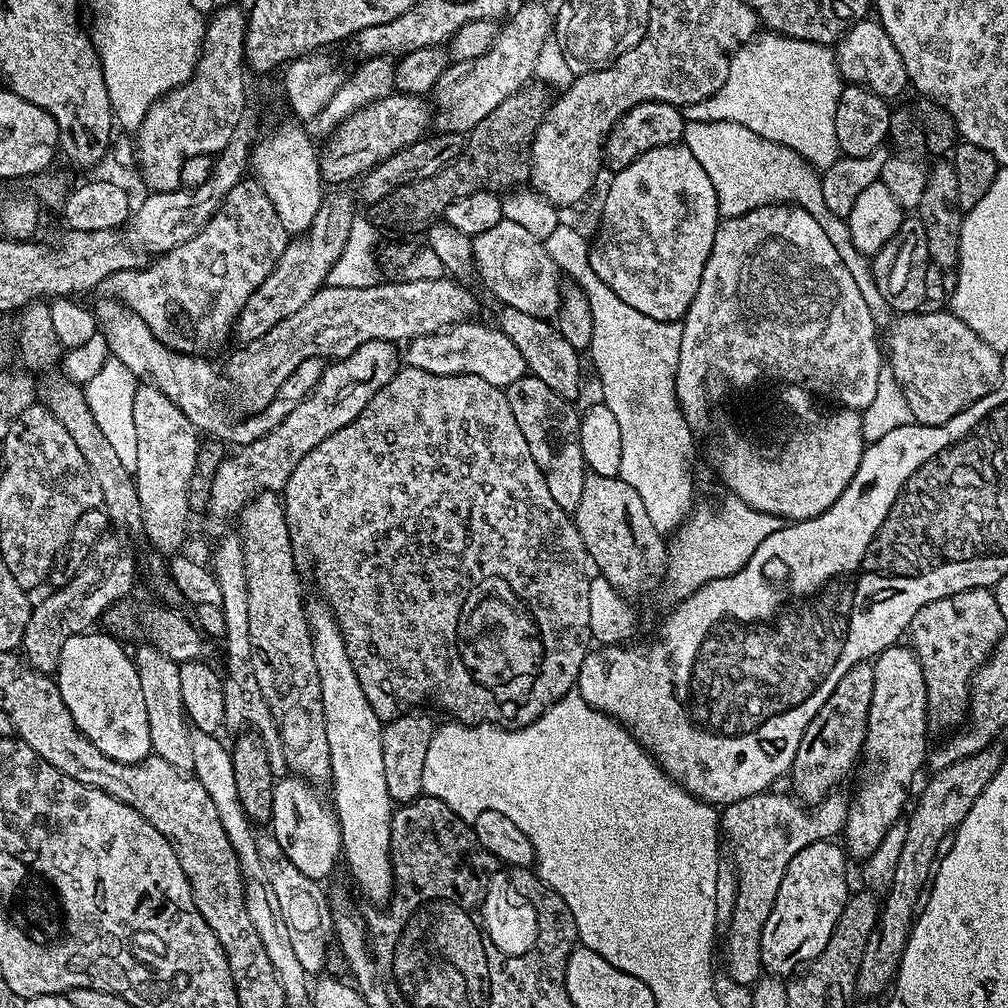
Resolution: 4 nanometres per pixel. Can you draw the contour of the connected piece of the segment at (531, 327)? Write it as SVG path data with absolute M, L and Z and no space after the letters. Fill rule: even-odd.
M504 306L499 310L498 321L496 321L497 327L520 350L520 354L526 362L527 371L544 381L548 387L552 388L566 401L575 401L580 386L579 358L581 357L577 350L570 346L566 338L562 336L551 321L524 314L513 307Z

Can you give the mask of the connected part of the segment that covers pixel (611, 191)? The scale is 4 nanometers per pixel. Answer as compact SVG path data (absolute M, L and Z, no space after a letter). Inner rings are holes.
M683 142L646 150L642 158L611 178L600 208L600 236L591 237L588 246L590 270L606 282L611 295L626 302L626 306L634 306L638 314L658 322L676 322L676 314L688 308L688 296L695 292L690 290L692 280L700 281L698 270L706 266L706 246L722 219L710 178ZM680 250L694 254L694 260L690 258L694 262L692 276L684 282L688 290L668 290L666 276L658 282L658 256L664 262L674 262L668 254L680 254Z

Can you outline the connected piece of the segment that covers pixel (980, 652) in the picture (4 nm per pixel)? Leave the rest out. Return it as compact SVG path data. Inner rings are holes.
M992 588L962 590L958 594L938 598L938 602L930 602L922 606L918 614L914 614L910 629L910 647L920 663L919 679L924 680L922 694L928 700L928 722L933 729L956 730L965 723L972 678L982 665L988 663L989 656L1004 635L1006 621L1002 618L1002 610L998 610L998 602L994 598Z

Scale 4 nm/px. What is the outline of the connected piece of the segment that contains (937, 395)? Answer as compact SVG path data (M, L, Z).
M951 310L924 311L897 315L896 321L887 325L886 364L892 368L909 403L913 421L941 424L950 422L950 418L962 414L962 410L974 406L1000 385L1002 356Z

